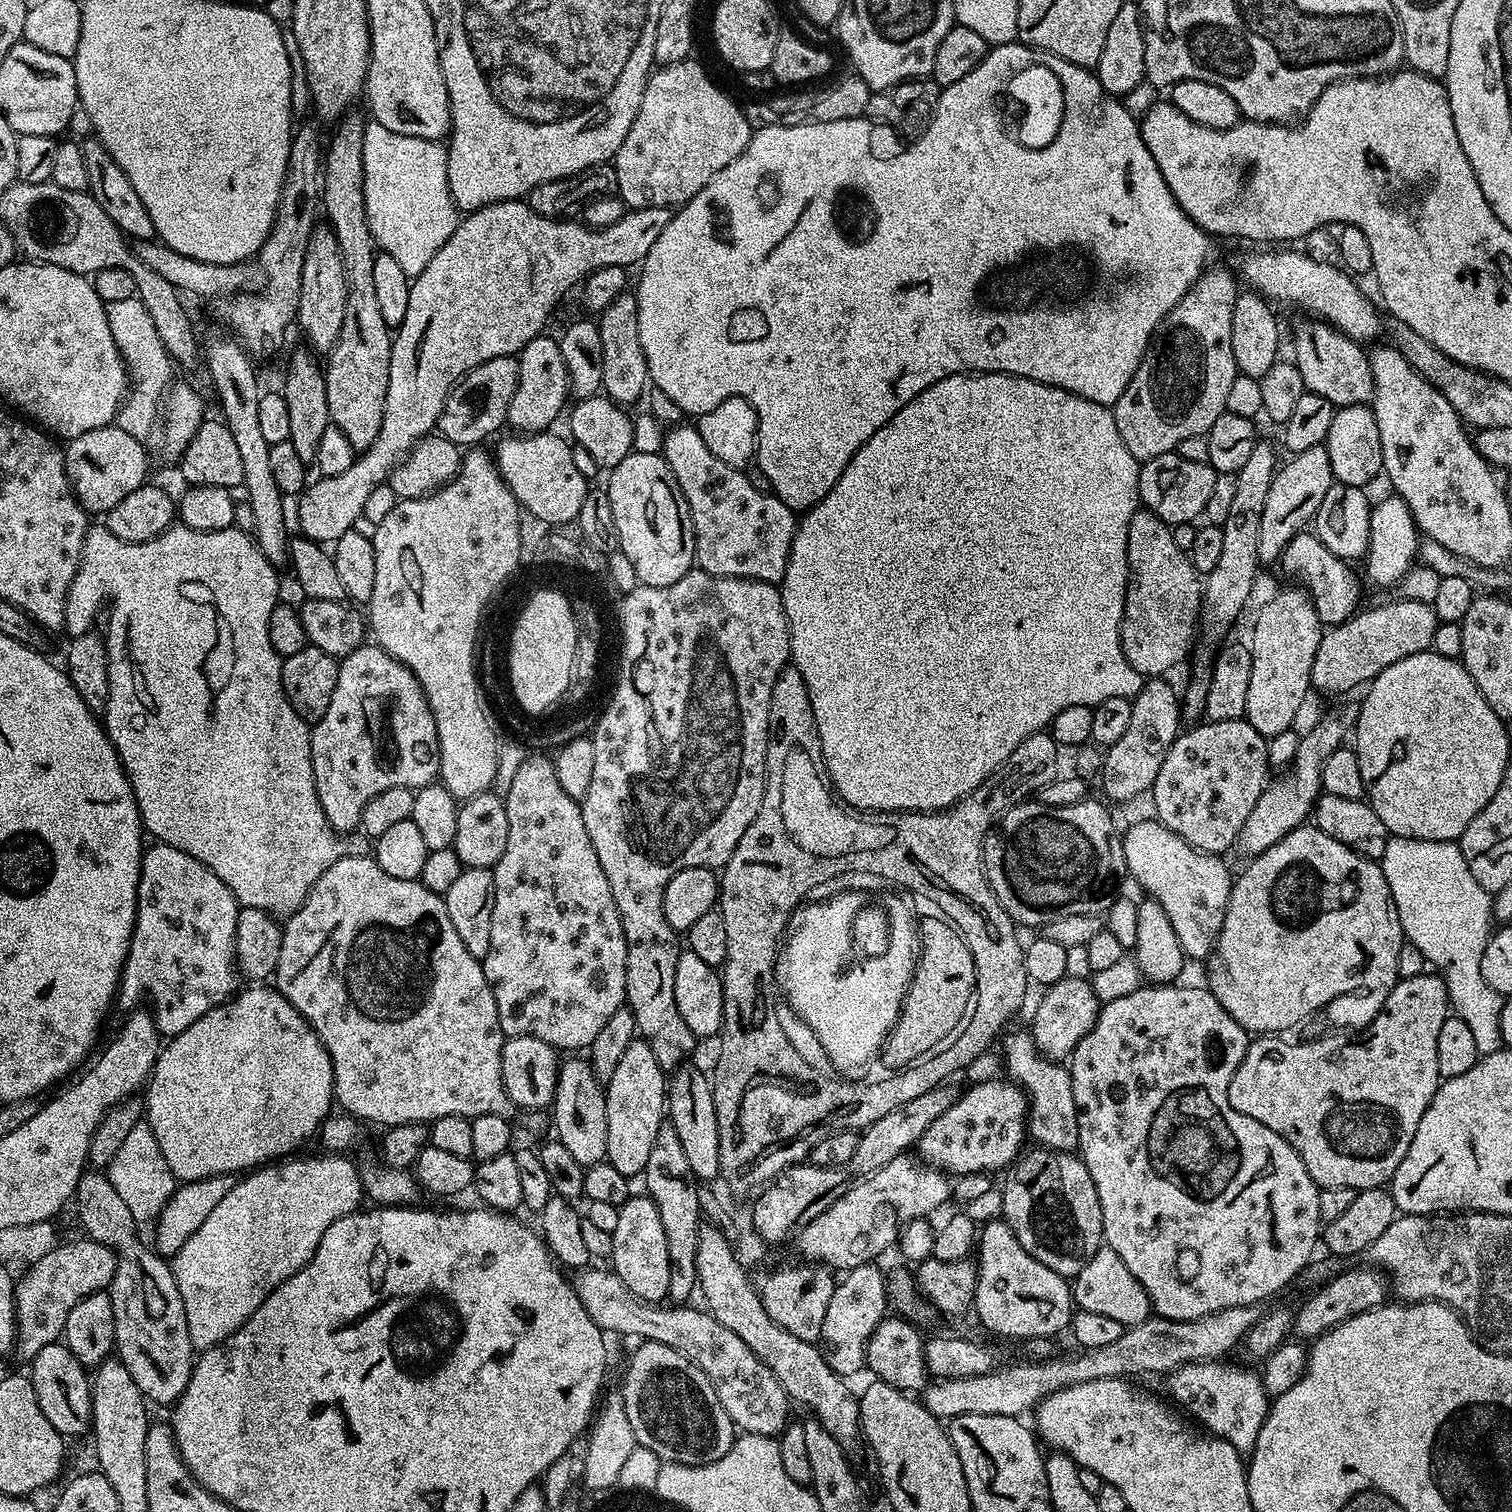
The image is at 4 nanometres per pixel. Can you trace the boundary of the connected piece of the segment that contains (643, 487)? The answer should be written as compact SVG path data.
M638 451L629 452L626 458L622 458L622 462L618 462L618 466L611 469L610 475L612 476L606 483L606 491L610 498L610 510L614 510L614 526L616 533L620 539L618 545L619 551L626 554L626 558L630 558L630 566L634 566L634 574L637 581L643 586L671 586L673 582L678 582L678 578L682 578L688 572L691 572L694 567L696 558L696 551L694 550L694 530L692 529L692 519L688 513L686 506L686 498L682 494L682 490L678 486L678 482L674 478L674 474L670 470L670 466L665 462L663 455L657 453L642 453Z

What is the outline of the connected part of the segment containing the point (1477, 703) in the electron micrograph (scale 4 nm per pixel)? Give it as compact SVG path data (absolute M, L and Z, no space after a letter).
M1429 650L1410 654L1406 658L1394 662L1394 666L1386 666L1386 670L1382 670L1370 681L1366 688L1368 693L1365 694L1364 700L1362 699L1360 704L1360 717L1356 719L1354 751L1358 758L1358 766L1362 770L1366 800L1377 812L1378 818L1385 823L1392 836L1456 842L1466 830L1466 826L1470 826L1470 822L1474 822L1476 815L1484 809L1486 802L1490 802L1490 798L1494 798L1494 794L1502 782L1506 762L1510 758L1510 752L1508 752L1510 735L1505 728L1505 721L1501 720L1498 714L1494 714L1494 710L1490 710L1490 702L1486 702L1486 698L1482 698L1482 690L1478 690L1474 678L1470 678L1463 663L1459 659L1451 660L1450 657L1443 656L1442 653L1436 651Z

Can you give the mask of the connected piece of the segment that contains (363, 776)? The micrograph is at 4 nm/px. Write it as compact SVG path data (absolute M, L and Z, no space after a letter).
M364 642L361 643L359 648L354 649L353 652L348 652L344 655L339 661L339 665L338 686L334 686L334 695L330 697L330 706L326 706L326 714L322 714L322 718L315 721L314 727L312 728L312 769L314 770L314 782L316 783L318 802L322 804L322 810L326 814L330 826L341 834L348 834L359 825L362 810L366 802L370 798L374 798L374 794L378 794L382 790L390 790L391 788L411 788L415 790L417 788L423 788L425 784L433 783L437 779L439 771L440 747L438 746L434 714L428 705L424 688L418 682L418 678L402 661L394 659L379 644L375 642Z

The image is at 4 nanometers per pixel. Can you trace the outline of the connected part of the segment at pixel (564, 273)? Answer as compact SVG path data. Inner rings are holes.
M523 199L518 200L499 200L498 202L494 202L493 204L487 204L486 206L482 206L481 208L475 208L474 211L467 213L457 223L456 229L454 230L454 234L450 234L450 238L447 240L446 243L444 243L441 248L438 250L438 254L434 254L434 258L430 258L430 262L426 266L426 270L422 270L422 274L418 274L414 279L411 281L410 284L410 302L406 302L406 318L402 318L402 322L400 323L400 327L395 329L394 332L394 339L392 341L392 353L390 354L390 382L386 386L386 406L384 407L384 413L382 414L382 428L378 430L378 438L374 438L374 446L370 446L368 448L368 451L357 455L355 457L355 460L353 461L353 464L350 465L346 469L346 471L341 472L338 475L332 475L332 476L323 476L316 479L317 481L312 485L312 483L304 490L303 493L299 495L299 498L297 499L298 502L298 508L296 510L296 514L298 516L298 524L300 526L299 531L308 539L315 540L317 543L323 543L323 544L330 544L335 542L335 540L338 539L342 534L349 532L353 529L353 524L356 520L360 520L363 517L363 512L366 504L366 499L370 496L370 490L373 489L374 486L378 484L385 483L385 480L388 478L389 474L391 473L392 469L396 467L397 464L400 463L401 460L404 459L405 456L408 455L409 452L412 451L412 448L420 439L422 439L423 436L429 435L433 431L433 429L436 428L436 423L438 422L438 418L440 417L440 414L442 410L444 409L444 402L449 394L452 393L452 387L456 385L460 381L460 378L466 373L471 370L474 366L478 366L479 364L484 364L487 360L493 360L494 358L498 358L499 356L516 356L519 354L520 351L524 349L526 346L526 342L530 342L530 338L534 338L535 336L541 335L545 331L544 328L548 324L548 319L552 316L552 311L556 308L556 303L559 302L560 299L563 298L564 295L567 294L568 288L575 289L577 285L583 281L585 276L590 275L591 272L595 272L597 268L609 268L610 266L622 266L625 270L631 269L631 264L633 266L639 265L643 260L646 258L646 254L650 254L650 246L654 246L654 242L658 240L658 234L662 234L662 230L666 228L668 223L670 222L670 218L672 217L673 209L672 208L633 208L631 210L625 211L625 214L623 217L621 217L620 220L614 222L612 225L606 225L602 228L596 228L591 227L587 223L579 222L576 220L568 220L572 218L557 218L555 216L543 216L542 214L538 214L531 206L527 204Z

